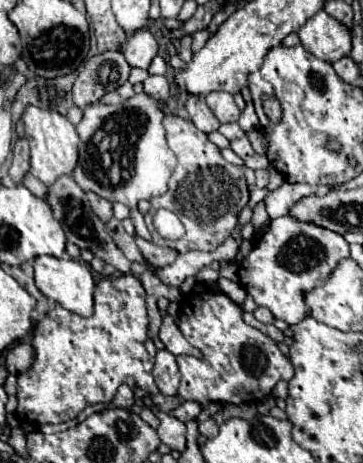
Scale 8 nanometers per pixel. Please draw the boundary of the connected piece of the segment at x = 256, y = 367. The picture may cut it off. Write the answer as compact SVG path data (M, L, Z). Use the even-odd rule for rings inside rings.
M192 291L186 295L180 303L178 327L186 341L202 353L202 359L194 355L176 357L182 373L178 397L182 399L198 403L256 403L268 397L278 381L294 377L290 359L268 335L246 325L240 307L222 291Z

